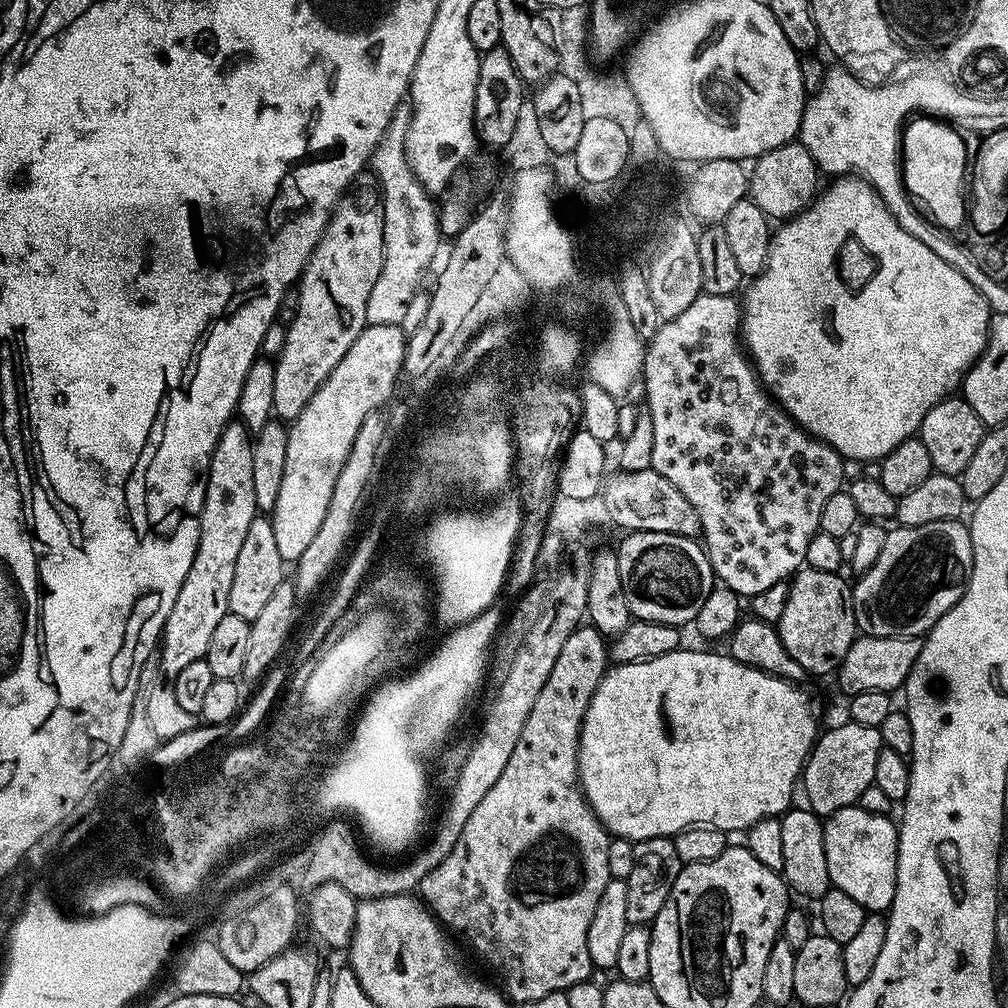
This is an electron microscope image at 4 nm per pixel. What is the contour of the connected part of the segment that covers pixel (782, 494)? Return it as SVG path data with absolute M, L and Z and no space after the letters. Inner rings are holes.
M702 294L678 314L678 318L663 321L660 329L654 334L652 340L647 341L644 350L644 370L642 385L648 395L646 410L654 422L654 450L652 451L651 469L668 478L694 506L700 519L700 533L702 547L708 554L712 564L713 577L719 583L730 586L741 598L751 598L770 589L775 584L784 584L789 578L796 575L805 567L806 546L810 546L810 538L814 538L820 531L820 514L826 498L834 494L845 483L845 461L828 444L823 444L815 436L809 436L800 428L791 416L776 403L768 394L768 389L760 383L756 369L745 349L742 347L742 304L736 296L710 296Z

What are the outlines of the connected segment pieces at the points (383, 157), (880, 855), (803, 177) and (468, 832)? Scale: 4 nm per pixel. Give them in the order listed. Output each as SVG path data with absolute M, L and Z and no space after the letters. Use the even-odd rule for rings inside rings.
M403 111L396 112L390 122L390 126L385 130L384 137L381 138L372 159L370 161L371 171L376 171L376 176L380 179L379 189L382 191L384 201L384 261L382 262L382 274L378 274L378 282L374 282L374 290L370 290L370 299L366 302L366 318L368 324L374 326L394 326L403 325L404 319L408 316L408 307L412 304L412 299L416 296L416 291L420 288L420 283L424 280L424 275L428 272L428 267L432 264L432 259L436 256L436 251L440 248L442 237L440 234L440 213L437 201L433 193L424 188L422 182L412 169L408 160L408 151L404 145L404 140L408 137L408 120Z
M858 806L844 808L827 817L824 825L826 870L831 887L854 898L869 913L884 914L892 907L896 893L898 828L888 816L870 814Z
M798 142L783 144L755 157L748 177L748 196L773 221L783 222L804 211L818 195L818 169L810 150Z
M591 626L573 630L558 654L558 662L554 662L554 670L550 670L550 678L546 678L546 686L538 694L538 702L534 702L534 710L530 710L530 718L526 718L526 726L522 726L522 738L518 738L502 778L490 786L490 794L470 814L451 856L430 870L418 889L423 903L445 929L461 932L488 959L489 966L500 975L504 995L513 1005L527 1006L555 992L567 993L570 986L589 979L594 972L586 938L602 890L606 890L610 879L610 833L594 810L584 806L580 812L580 856L551 856L551 844L560 832L576 828L572 819L576 816L576 796L578 800L580 724L609 667L606 637ZM535 844L536 856L528 856L528 848Z

